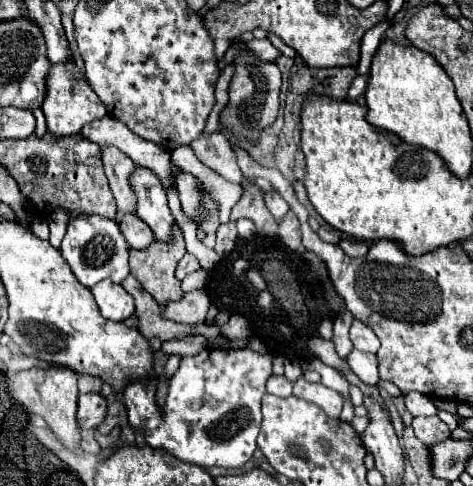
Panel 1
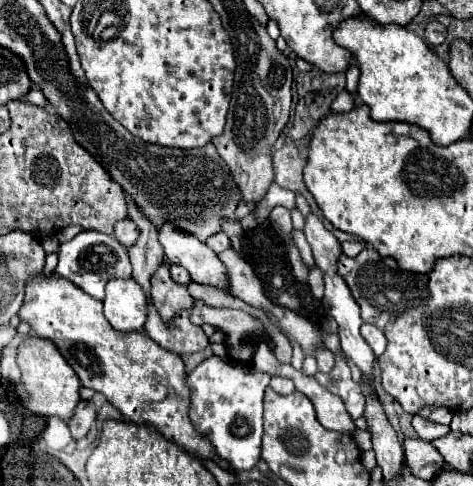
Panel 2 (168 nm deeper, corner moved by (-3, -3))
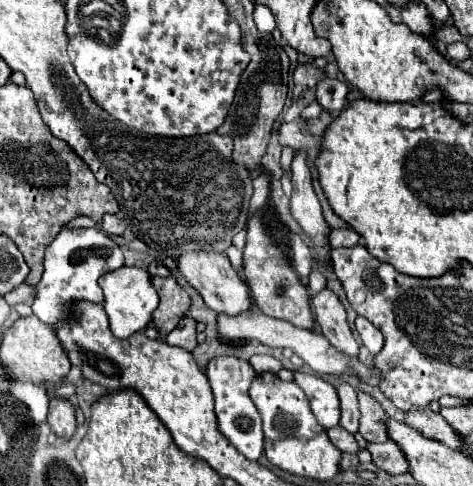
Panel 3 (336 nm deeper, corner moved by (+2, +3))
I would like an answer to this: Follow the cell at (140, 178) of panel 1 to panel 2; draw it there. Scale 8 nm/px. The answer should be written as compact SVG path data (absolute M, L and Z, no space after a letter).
M165 224L159 230L159 242L165 248L167 260L183 266L189 272L191 282L229 292L227 266L223 266L219 256L207 244L191 234L175 230L171 224Z

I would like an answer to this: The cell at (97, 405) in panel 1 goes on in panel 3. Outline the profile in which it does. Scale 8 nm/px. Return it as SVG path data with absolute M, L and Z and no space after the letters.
M52 398L46 422L60 438L68 440L76 432L76 410L78 406L72 404L68 398Z

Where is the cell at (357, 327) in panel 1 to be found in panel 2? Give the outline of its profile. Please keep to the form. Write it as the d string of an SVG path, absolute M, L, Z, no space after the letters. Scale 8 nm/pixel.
M363 324L363 326L361 326L361 334L363 334L363 338L367 340L367 344L371 346L371 350L373 350L377 356L381 356L381 354L385 352L385 336L381 334L381 330L379 330L377 326L373 326L373 324Z

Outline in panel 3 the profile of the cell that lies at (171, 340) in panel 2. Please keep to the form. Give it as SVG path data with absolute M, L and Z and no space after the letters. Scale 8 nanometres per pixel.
M190 316L182 318L182 324L178 324L166 336L166 342L172 344L172 346L180 346L180 348L192 352L196 348L196 322Z

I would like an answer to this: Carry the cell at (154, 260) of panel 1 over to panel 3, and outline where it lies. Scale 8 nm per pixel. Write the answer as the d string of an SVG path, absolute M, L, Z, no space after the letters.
M154 276L152 286L160 296L160 304L152 314L152 322L160 330L160 338L164 338L184 318L184 312L188 312L190 296L182 290L174 276Z

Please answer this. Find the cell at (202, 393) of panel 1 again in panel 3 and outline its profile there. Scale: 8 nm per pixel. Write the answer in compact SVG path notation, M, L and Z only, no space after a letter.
M216 356L206 364L204 374L206 374L212 394L214 394L218 430L240 454L244 454L248 460L258 460L262 454L262 444L264 444L262 422L260 422L260 414L248 394L252 380L258 376L254 366L248 360L240 360L236 356Z

